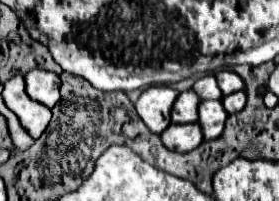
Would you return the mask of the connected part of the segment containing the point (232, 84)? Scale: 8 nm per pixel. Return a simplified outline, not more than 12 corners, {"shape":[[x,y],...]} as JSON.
{"shape":[[229,69],[217,71],[215,79],[223,95],[241,91],[243,79]]}

